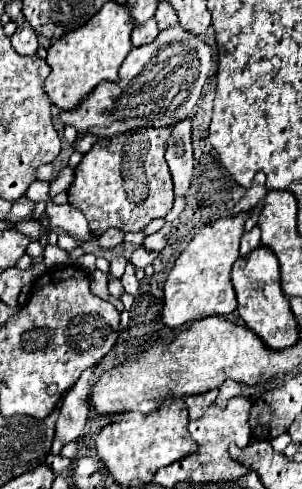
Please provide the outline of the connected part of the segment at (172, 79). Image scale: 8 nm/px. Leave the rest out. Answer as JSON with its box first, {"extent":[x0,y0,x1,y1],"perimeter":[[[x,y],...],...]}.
{"extent":[60,24,216,138],"perimeter":[[[178,24],[170,26],[162,30],[154,42],[132,48],[120,66],[120,80],[104,80],[98,84],[98,88],[94,88],[74,112],[60,112],[60,122],[76,128],[78,134],[94,134],[98,138],[112,138],[142,126],[168,126],[194,114],[214,70],[216,46],[212,40],[212,28],[206,32],[206,40],[202,40]]]}

